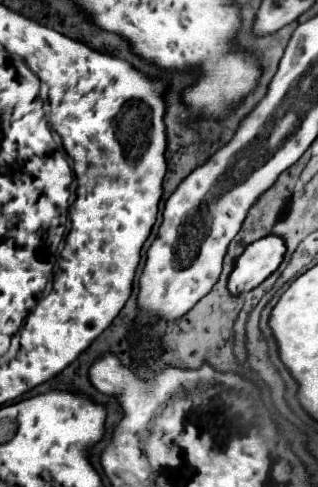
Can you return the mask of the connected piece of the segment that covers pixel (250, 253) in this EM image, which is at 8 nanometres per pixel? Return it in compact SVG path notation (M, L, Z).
M268 234L250 246L246 246L244 254L238 258L234 272L228 280L228 290L238 296L262 284L284 260L286 242L282 236Z

